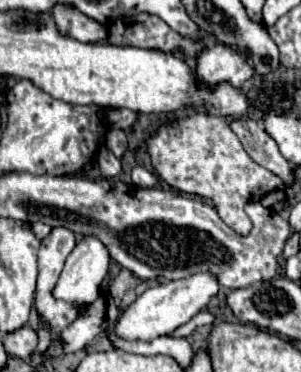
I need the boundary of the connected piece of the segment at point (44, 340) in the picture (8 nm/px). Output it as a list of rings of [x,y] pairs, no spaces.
[[[40,326],[40,330],[38,330],[38,346],[36,346],[34,354],[44,354],[48,350],[48,346],[50,346],[50,340],[52,340],[50,332],[44,326]]]

